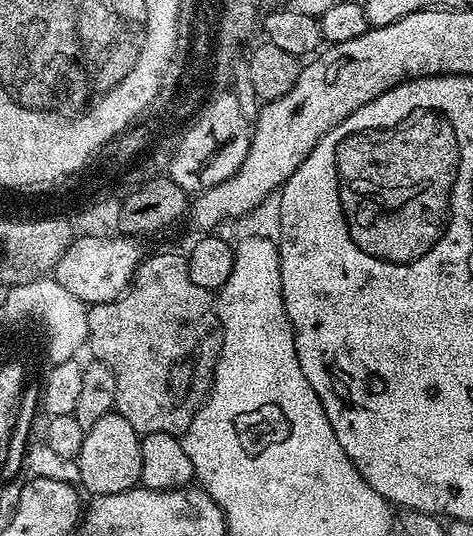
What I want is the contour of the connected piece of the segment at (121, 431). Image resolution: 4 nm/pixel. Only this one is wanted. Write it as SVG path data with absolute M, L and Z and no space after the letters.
M117 412L100 416L92 428L86 430L84 444L77 456L80 468L80 486L90 496L103 494L119 494L125 490L133 490L142 481L140 476L140 444L142 439Z

